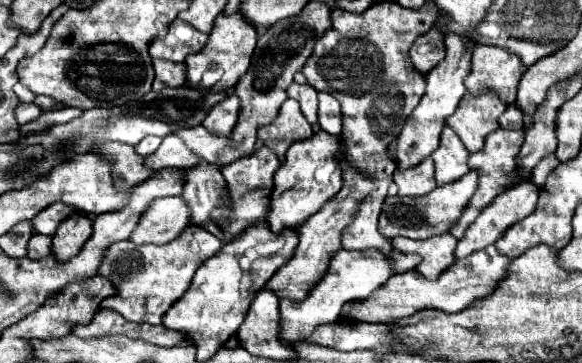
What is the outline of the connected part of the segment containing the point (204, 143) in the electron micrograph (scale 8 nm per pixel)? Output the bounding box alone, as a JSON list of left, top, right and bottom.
[179,125,231,163]

